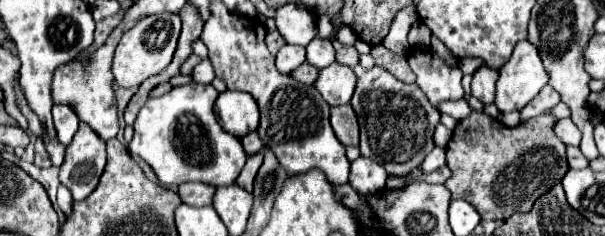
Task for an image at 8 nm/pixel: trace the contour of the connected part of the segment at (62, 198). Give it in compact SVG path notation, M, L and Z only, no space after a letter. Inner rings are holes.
M64 185L58 187L58 209L64 217L68 217L72 213L72 197L70 197L70 191Z

